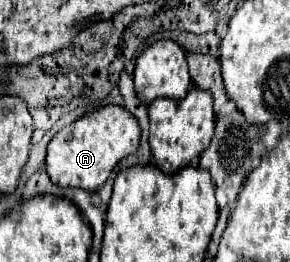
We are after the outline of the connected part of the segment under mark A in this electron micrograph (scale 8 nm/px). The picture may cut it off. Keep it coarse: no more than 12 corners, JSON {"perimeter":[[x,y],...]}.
{"perimeter":[[110,104],[62,128],[46,172],[98,190],[136,152],[138,120]]}

